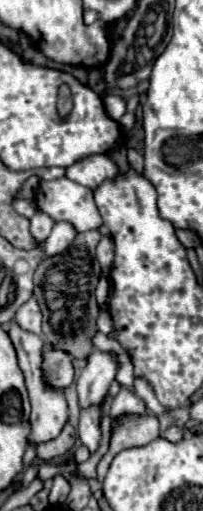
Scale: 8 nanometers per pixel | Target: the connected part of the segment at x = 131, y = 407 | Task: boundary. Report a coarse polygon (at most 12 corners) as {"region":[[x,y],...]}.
{"region":[[129,387],[111,403],[111,419],[123,413],[145,415],[145,403]]}

